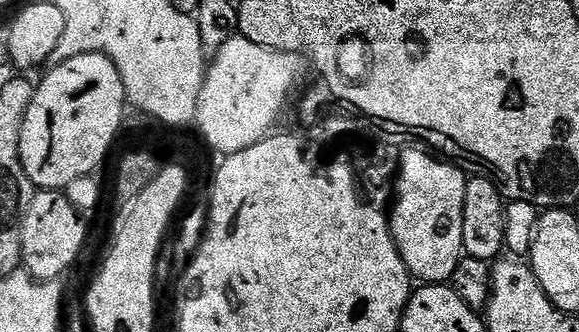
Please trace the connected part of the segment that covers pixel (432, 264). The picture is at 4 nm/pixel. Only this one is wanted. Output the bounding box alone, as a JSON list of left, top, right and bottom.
[389,153,468,285]

